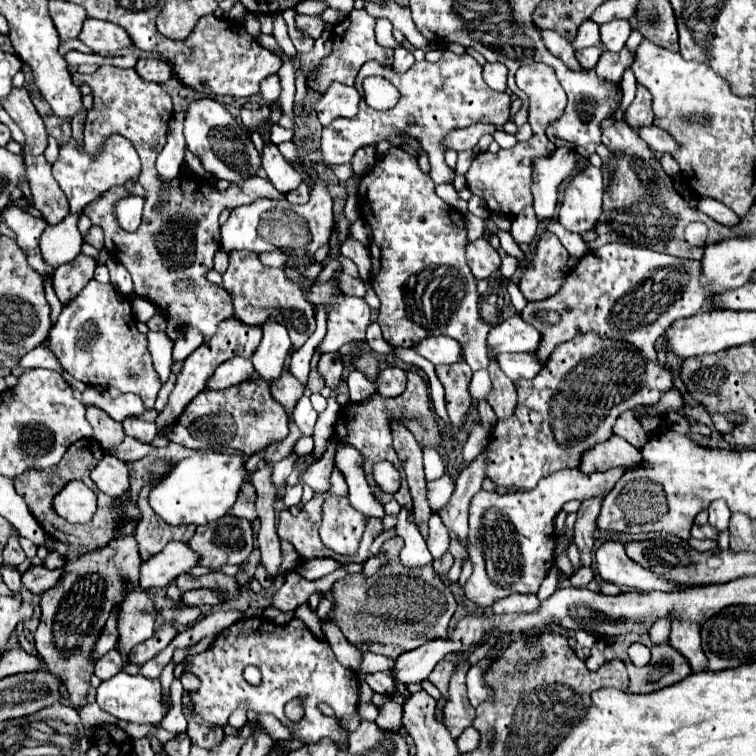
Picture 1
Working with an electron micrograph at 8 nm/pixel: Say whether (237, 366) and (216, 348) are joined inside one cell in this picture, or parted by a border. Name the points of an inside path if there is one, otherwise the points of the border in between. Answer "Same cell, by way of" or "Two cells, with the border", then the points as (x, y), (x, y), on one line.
Two cells, with the border (206, 389), (208, 381), (214, 376), (216, 369), (224, 361), (237, 356), (251, 358)

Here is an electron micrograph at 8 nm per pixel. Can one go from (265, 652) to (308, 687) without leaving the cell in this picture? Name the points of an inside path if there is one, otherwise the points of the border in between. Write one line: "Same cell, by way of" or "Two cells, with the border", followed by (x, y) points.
Same cell, by way of (283, 674), (301, 679)

